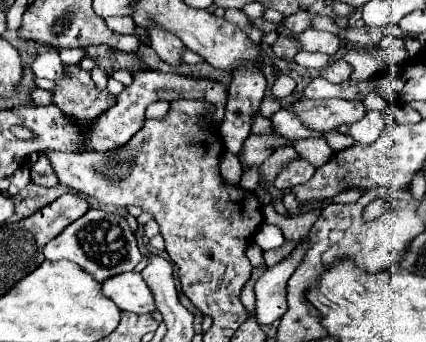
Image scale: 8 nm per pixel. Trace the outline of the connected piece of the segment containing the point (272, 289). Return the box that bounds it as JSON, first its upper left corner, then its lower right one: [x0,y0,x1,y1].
[254,242,310,326]

